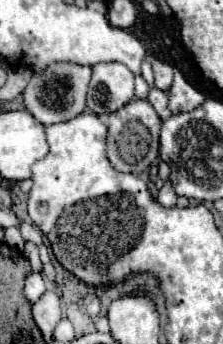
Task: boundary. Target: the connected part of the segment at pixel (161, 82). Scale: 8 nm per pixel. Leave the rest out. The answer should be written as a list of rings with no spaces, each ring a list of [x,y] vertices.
[[[155,60],[153,62],[153,74],[155,74],[155,86],[163,92],[167,92],[171,88],[173,82],[173,66]]]

